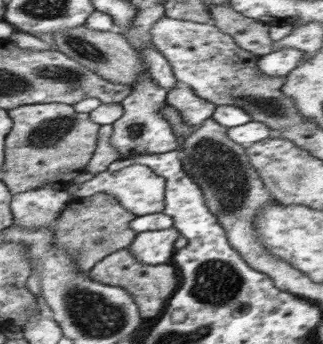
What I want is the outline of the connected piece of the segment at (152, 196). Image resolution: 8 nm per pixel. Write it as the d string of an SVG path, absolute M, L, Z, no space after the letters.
M131 164L115 172L103 171L97 173L91 180L83 182L73 194L76 198L87 198L95 194L111 194L115 196L122 208L135 216L146 216L165 212L166 180L145 164Z

